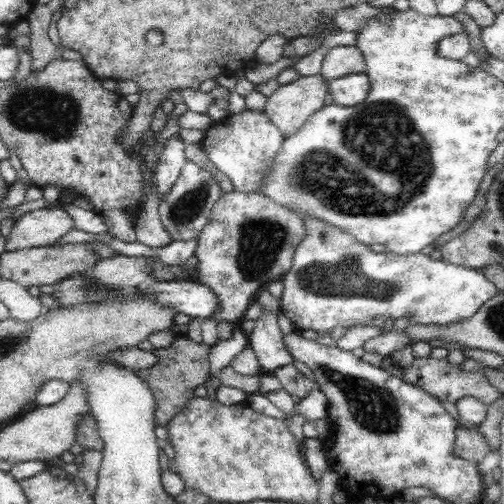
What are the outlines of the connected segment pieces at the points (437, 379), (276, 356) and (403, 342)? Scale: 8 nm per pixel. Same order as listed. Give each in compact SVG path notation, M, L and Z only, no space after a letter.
M420 358L420 360L414 360L414 364L410 368L406 368L406 374L404 374L403 381L405 383L411 383L412 385L419 386L424 389L428 394L436 396L438 400L446 400L446 402L458 402L462 396L473 396L489 405L492 401L495 401L498 397L502 396L502 393L496 389L482 372L474 372L474 374L464 374L460 370L459 366L450 366L447 360L434 360L434 358Z
M266 289L260 290L256 296L258 304L262 304L264 313L255 320L253 332L248 336L249 344L257 357L259 368L272 374L277 368L296 362L289 354L276 316L280 314L278 299L272 297Z
M398 319L392 329L367 341L363 348L367 352L376 353L383 358L393 358L393 355L412 344L405 330L408 319Z

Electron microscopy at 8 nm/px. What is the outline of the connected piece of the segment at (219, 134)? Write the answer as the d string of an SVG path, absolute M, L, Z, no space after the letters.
M245 109L242 113L231 113L227 118L217 119L205 130L200 144L208 160L226 174L233 190L241 193L260 192L261 176L269 170L277 152L284 144L283 134L277 130L266 112L254 112Z

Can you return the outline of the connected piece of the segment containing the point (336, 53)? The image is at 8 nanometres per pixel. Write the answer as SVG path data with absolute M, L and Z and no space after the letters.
M335 46L323 57L320 74L328 82L352 74L367 74L365 58L355 46Z

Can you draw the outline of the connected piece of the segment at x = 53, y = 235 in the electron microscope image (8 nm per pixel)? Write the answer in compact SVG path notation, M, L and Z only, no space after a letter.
M32 210L15 221L12 232L4 244L4 251L51 247L58 244L58 241L74 228L75 221L64 210Z

